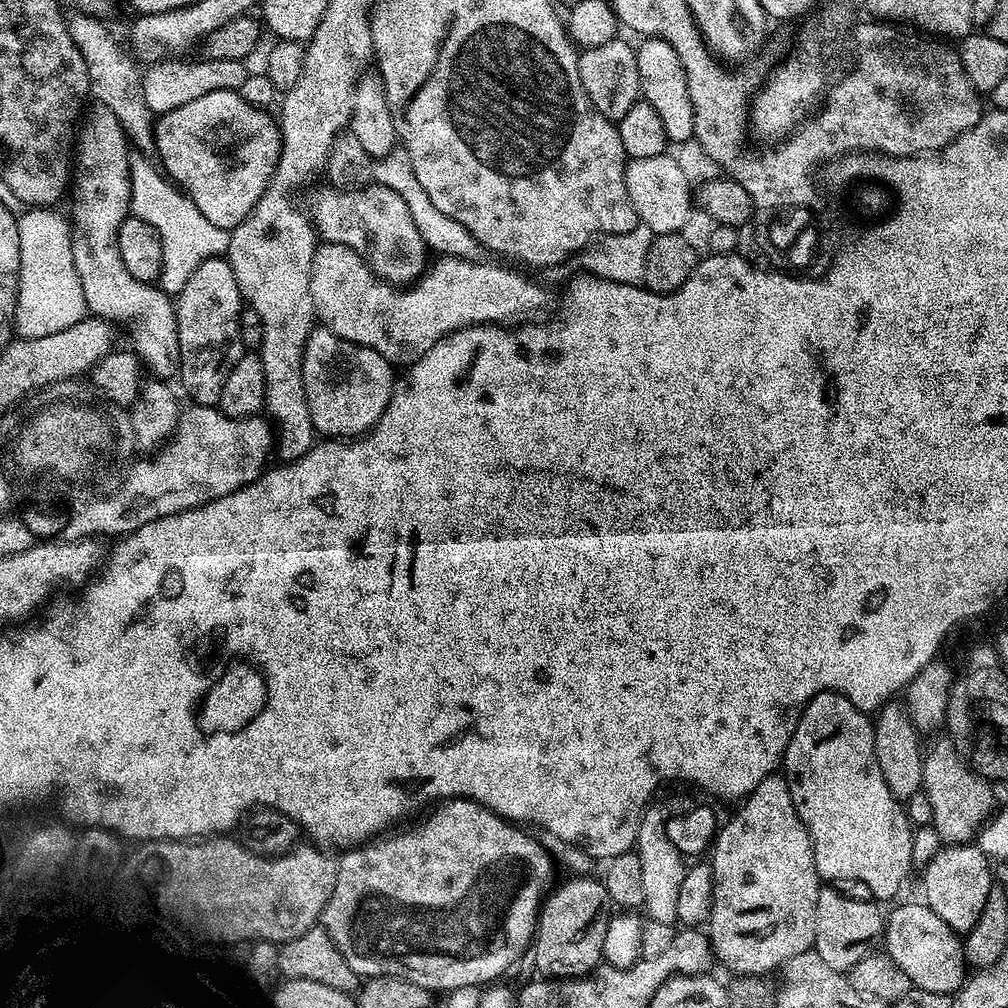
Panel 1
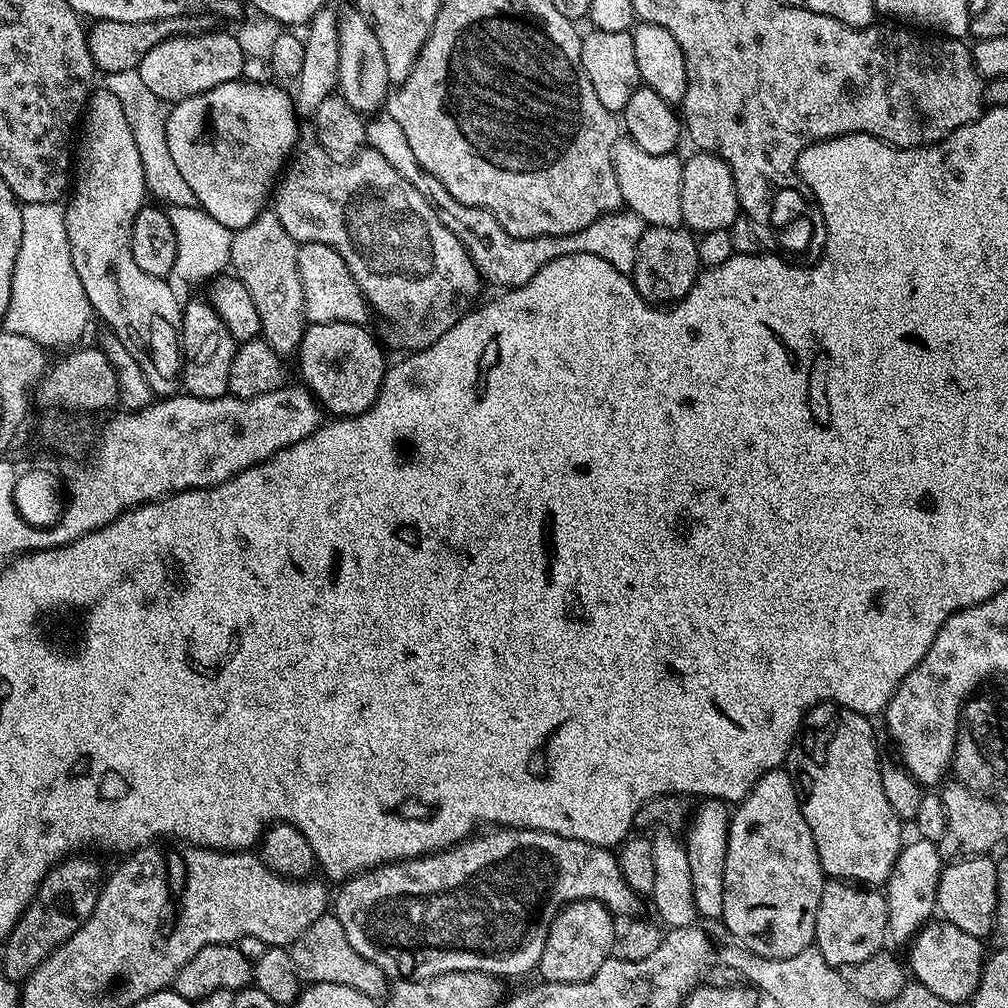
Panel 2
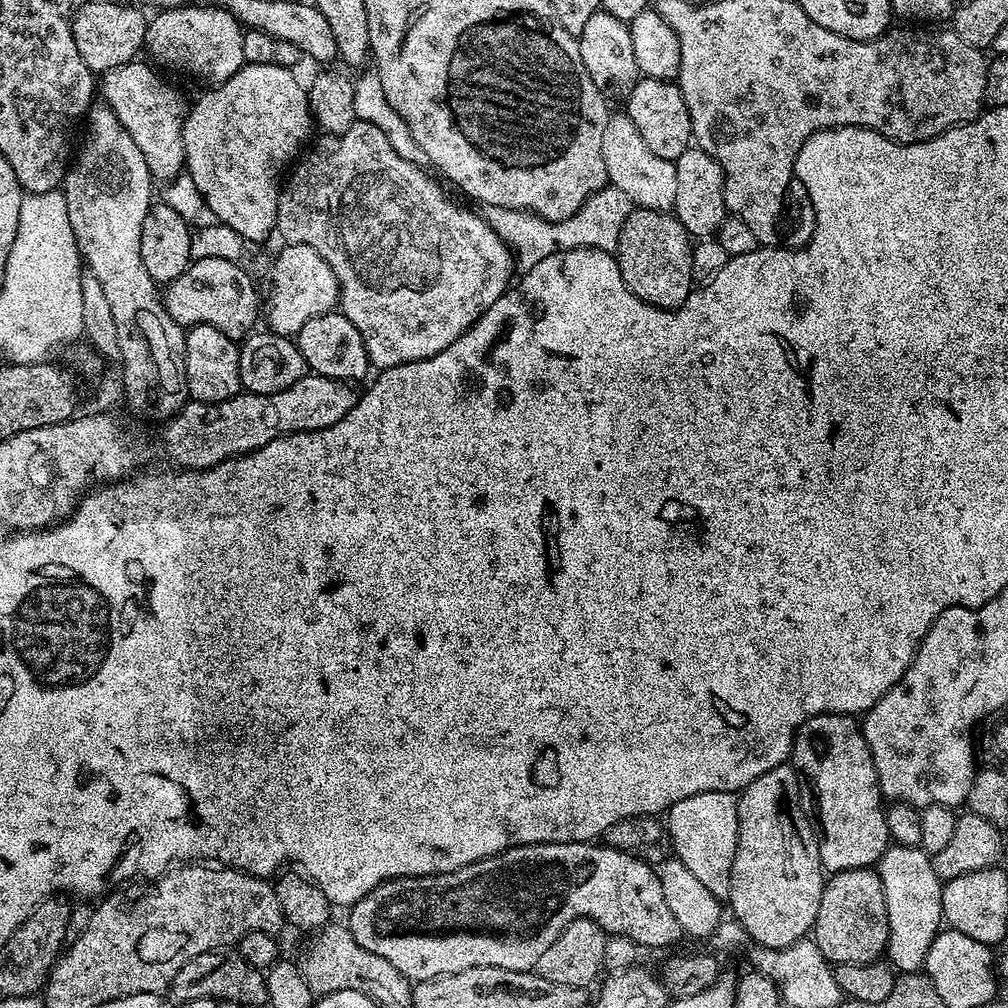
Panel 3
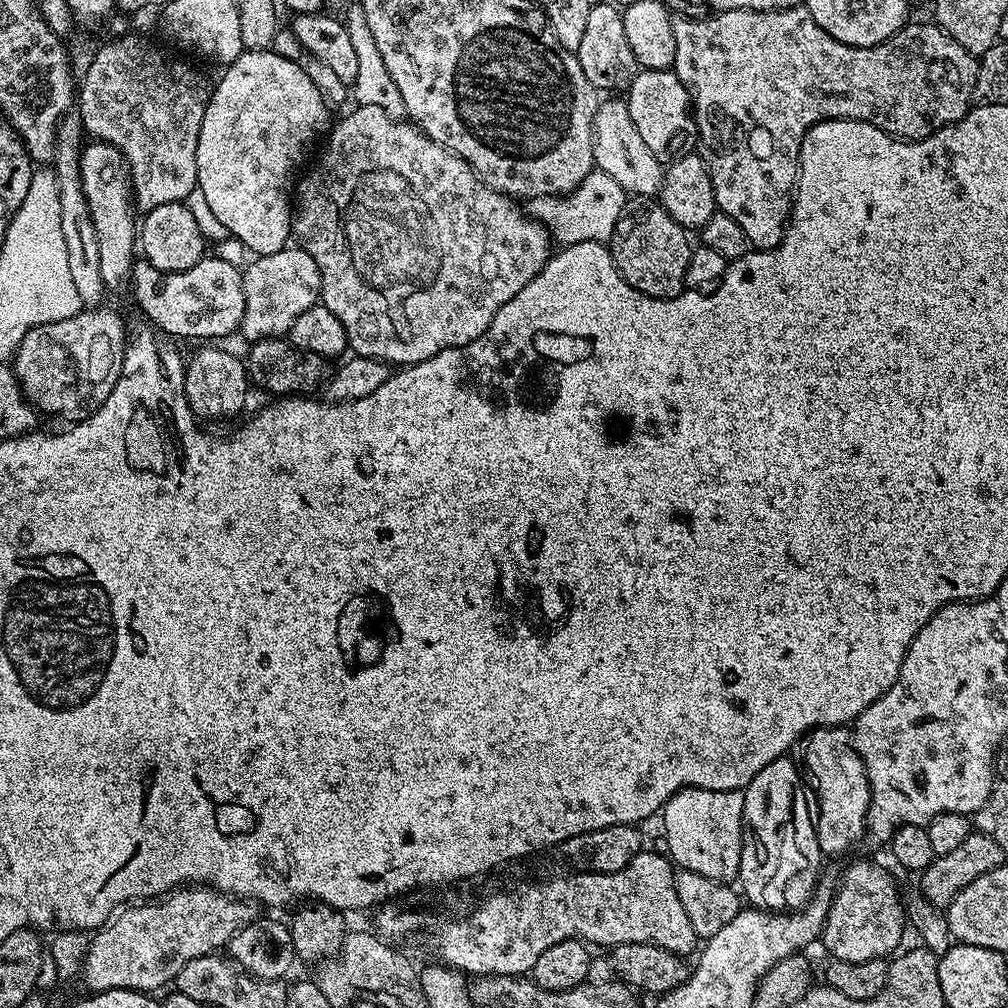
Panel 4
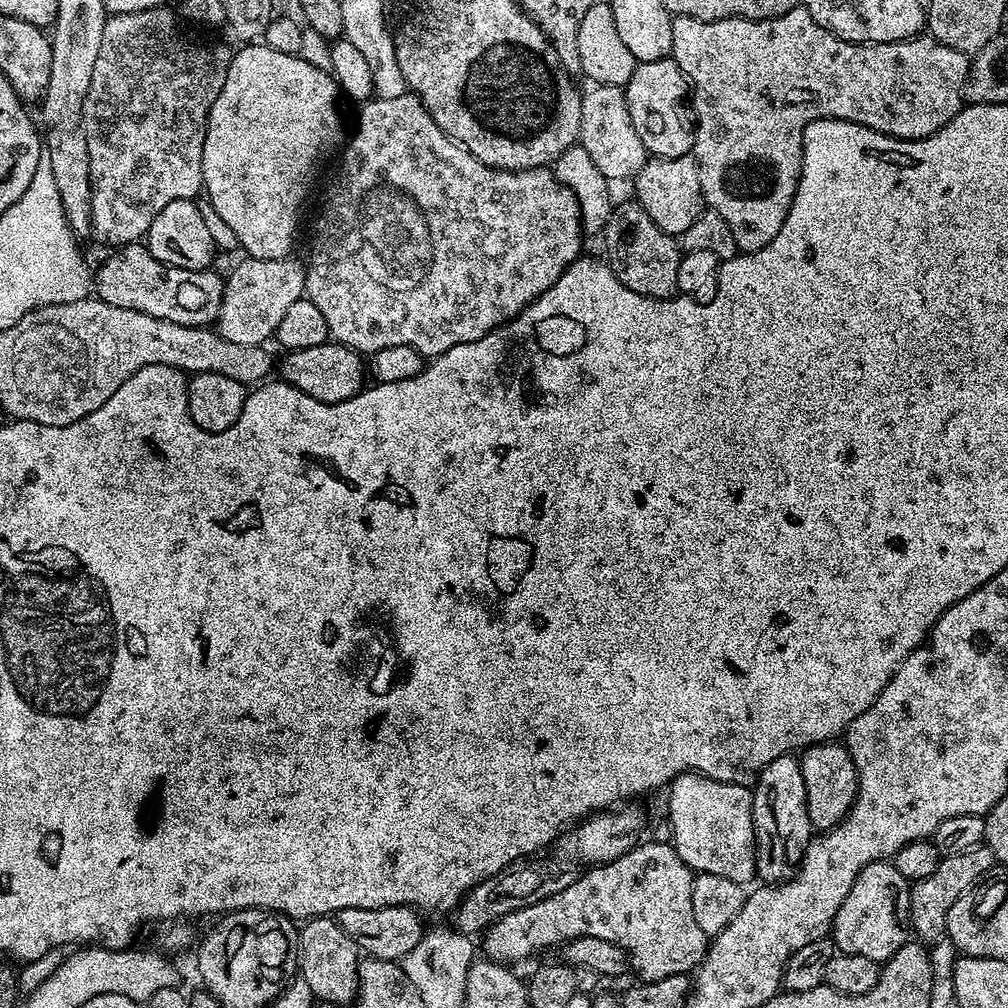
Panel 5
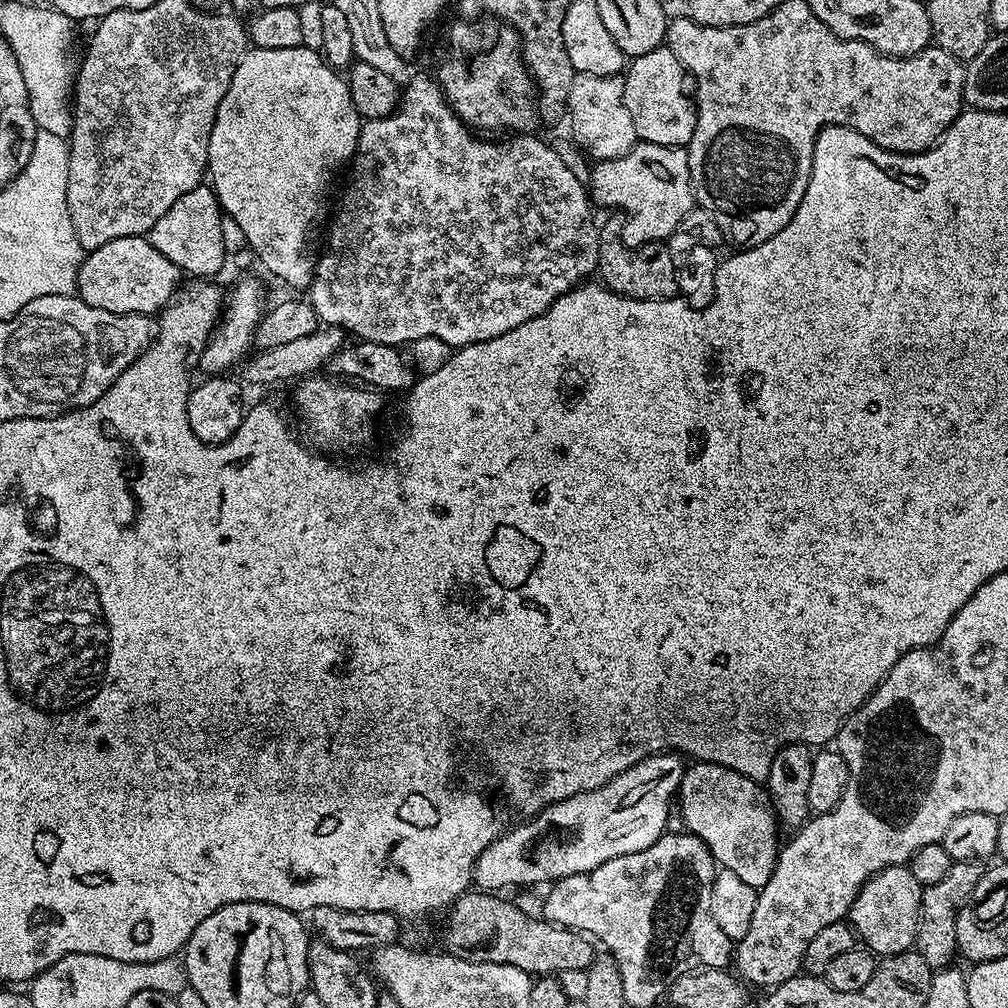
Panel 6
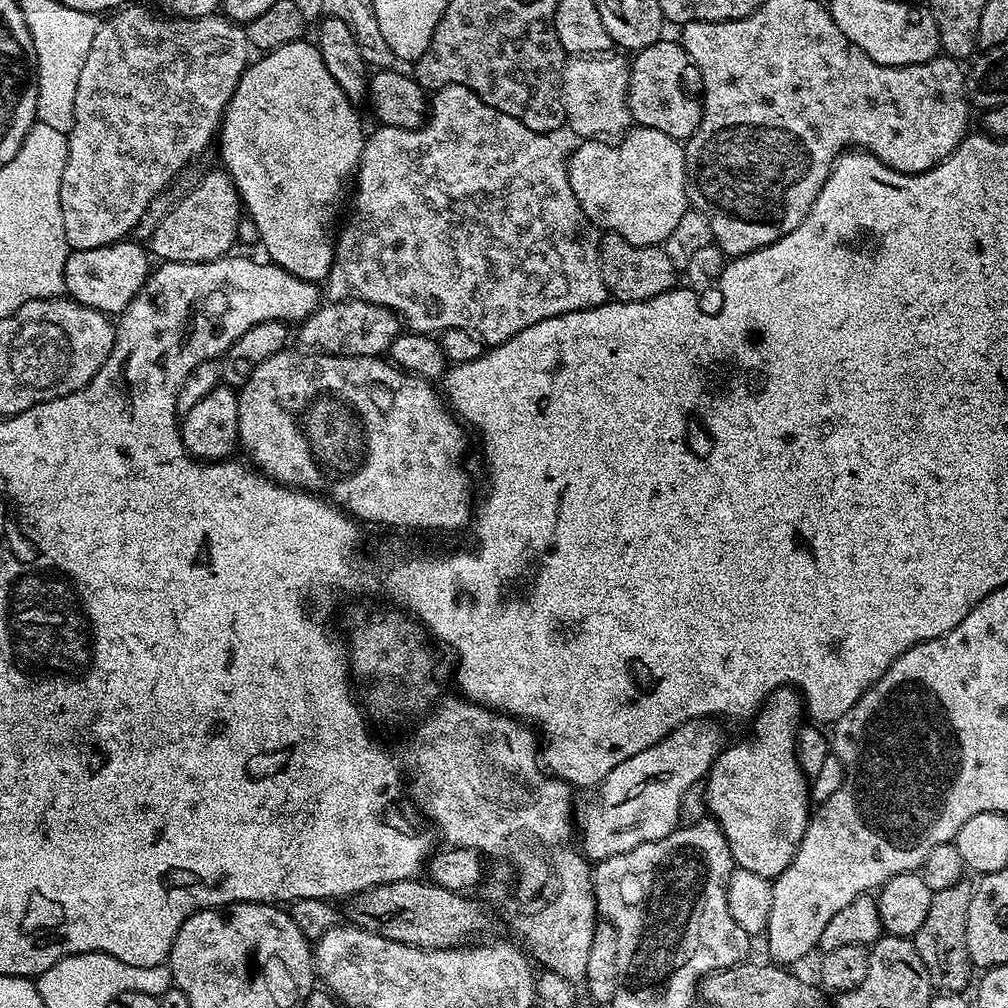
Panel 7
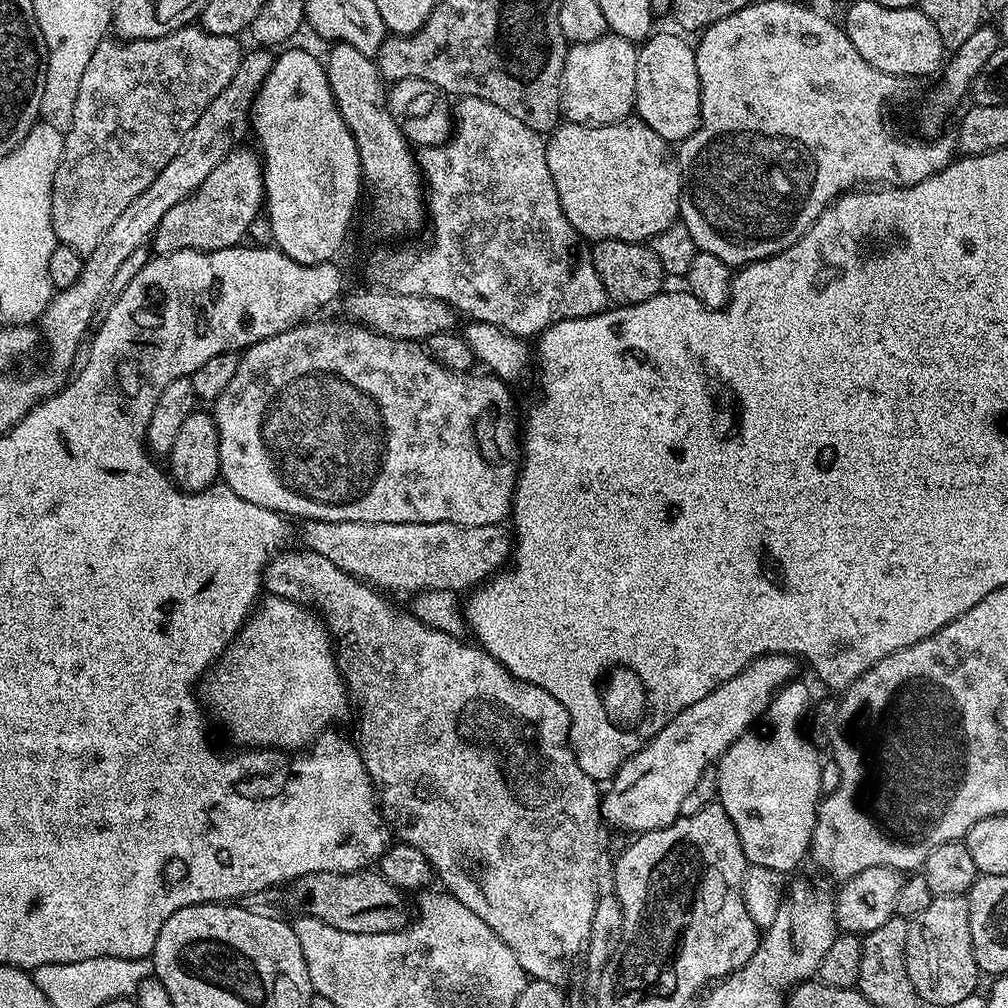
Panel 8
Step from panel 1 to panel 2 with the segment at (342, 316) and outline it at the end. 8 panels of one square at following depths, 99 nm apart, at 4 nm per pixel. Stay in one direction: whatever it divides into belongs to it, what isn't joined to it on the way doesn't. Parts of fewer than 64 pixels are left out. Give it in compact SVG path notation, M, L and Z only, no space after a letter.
M301 244L296 250L296 265L300 271L302 294L304 295L304 314L313 325L343 324L367 325L370 317L368 301L364 299L358 282L354 282L354 274L342 262L342 254L338 254L325 244Z

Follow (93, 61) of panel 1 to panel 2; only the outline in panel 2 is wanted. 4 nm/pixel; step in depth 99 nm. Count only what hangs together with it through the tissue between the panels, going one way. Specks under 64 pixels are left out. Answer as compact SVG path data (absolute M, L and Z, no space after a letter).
M138 74L131 76L111 75L103 79L103 87L118 98L124 110L126 122L134 134L135 145L138 146L139 160L142 162L144 185L147 193L158 199L167 207L196 206L194 192L186 183L186 178L179 173L174 158L170 155L169 144L166 142L166 124L168 121L169 105L158 99L152 88L142 82Z

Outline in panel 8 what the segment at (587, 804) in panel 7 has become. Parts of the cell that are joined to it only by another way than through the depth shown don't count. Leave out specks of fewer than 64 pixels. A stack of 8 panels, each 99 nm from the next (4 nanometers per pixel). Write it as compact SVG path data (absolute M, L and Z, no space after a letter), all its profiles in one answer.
M773 652L760 656L734 678L722 682L722 686L706 698L694 702L694 706L686 706L678 718L671 720L612 777L612 789L609 792L607 789L600 801L605 825L609 829L621 828L631 834L643 834L673 824L681 816L686 796L703 781L700 779L704 771L711 764L713 767L724 751L767 713L777 692L797 675L796 664L791 656Z

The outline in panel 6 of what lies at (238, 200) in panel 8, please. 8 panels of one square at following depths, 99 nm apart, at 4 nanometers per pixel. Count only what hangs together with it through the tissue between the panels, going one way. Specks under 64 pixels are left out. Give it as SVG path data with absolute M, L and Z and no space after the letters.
M201 186L190 190L190 194L182 194L148 233L148 241L165 258L170 258L174 266L178 266L181 273L192 278L216 278L220 267L226 264L226 251L223 246L222 220L224 213L218 198L211 187Z

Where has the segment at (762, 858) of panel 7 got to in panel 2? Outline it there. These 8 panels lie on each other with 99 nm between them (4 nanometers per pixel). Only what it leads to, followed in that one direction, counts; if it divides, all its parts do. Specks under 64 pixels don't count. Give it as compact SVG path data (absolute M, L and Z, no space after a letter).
M705 799L700 809L693 811L686 828L686 847L690 858L690 878L694 882L694 898L697 913L704 920L720 920L722 894L726 874L726 846L728 845L728 821L730 812L725 801Z

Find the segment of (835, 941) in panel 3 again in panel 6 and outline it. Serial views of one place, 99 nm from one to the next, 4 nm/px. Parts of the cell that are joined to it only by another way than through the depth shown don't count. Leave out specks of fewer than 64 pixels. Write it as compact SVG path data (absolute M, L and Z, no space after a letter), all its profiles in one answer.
M895 864L889 868L883 868L878 874L874 874L860 887L859 894L854 898L852 908L848 911L846 920L858 937L859 943L877 957L883 958L902 954L909 951L915 945L916 932L920 929L920 893L922 886L918 878L903 864Z

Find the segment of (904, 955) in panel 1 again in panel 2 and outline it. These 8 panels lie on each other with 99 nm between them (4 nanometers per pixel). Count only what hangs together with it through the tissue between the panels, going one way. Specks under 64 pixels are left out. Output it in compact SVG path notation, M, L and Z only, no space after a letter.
M936 918L912 937L907 949L906 964L911 975L912 972L916 975L913 976L915 983L926 986L926 990L938 994L938 998L942 998L950 1006L956 1006L963 1000L964 1003L971 1001L972 995L978 990L986 959L984 944L981 937L966 934L966 930L958 930L958 926L948 920Z

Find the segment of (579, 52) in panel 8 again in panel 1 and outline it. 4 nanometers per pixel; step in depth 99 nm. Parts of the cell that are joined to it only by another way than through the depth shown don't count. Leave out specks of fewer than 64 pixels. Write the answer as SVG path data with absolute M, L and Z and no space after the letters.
M671 154L628 160L624 166L624 181L639 223L650 226L656 236L683 229L692 212L692 204L694 208L694 188L688 185L683 166Z

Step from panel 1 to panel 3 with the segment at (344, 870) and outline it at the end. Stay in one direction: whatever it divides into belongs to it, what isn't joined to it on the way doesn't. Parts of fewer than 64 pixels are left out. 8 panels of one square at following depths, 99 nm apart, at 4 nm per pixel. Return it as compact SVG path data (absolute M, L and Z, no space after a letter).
M566 842L565 844L519 844L513 848L507 848L505 852L499 852L496 856L487 856L473 864L462 866L453 872L443 872L437 876L400 876L396 880L388 880L379 884L370 894L366 894L361 900L351 905L352 912L346 919L346 927L352 931L358 946L371 950L386 962L390 962L410 982L432 980L436 976L446 974L458 974L458 970L470 970L474 966L498 966L502 970L518 970L519 972L531 972L536 967L538 958L550 950L550 942L562 934L562 930L568 925L569 920L593 920L596 925L603 928L605 933L614 936L625 936L634 943L648 948L664 948L672 944L676 939L681 939L682 933L678 921L674 919L674 913L670 911L666 897L662 894L662 882L657 869L643 858L637 858L632 854L625 854L619 848L610 848L603 842Z

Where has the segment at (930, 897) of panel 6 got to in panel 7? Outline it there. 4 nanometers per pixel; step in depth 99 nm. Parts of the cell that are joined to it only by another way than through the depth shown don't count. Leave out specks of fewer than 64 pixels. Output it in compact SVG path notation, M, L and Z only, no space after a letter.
M965 878L959 880L954 886L946 890L938 890L932 893L930 910L926 914L926 922L918 926L914 943L918 950L918 958L922 958L922 966L926 968L926 974L933 989L937 993L960 994L965 990L968 979L974 973L972 959L968 956L966 946L966 918L972 901L973 881Z

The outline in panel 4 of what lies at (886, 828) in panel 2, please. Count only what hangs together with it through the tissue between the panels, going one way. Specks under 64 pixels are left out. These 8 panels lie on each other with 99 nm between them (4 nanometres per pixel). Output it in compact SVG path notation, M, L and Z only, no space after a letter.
M844 726L812 728L796 741L794 759L810 793L821 853L828 857L850 851L859 840L865 839L870 806L870 782L866 766L852 745L851 731Z

